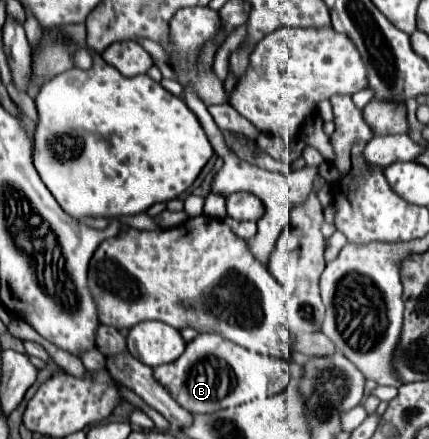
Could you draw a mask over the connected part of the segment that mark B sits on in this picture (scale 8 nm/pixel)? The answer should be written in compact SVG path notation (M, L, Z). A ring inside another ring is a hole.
M203 333L187 343L183 355L169 365L153 369L155 379L187 409L189 413L215 413L219 409L237 407L257 397L281 393L291 381L289 361L251 353L219 335Z

